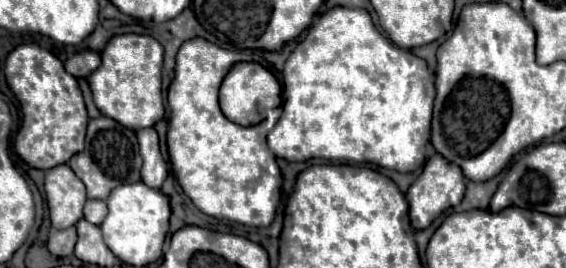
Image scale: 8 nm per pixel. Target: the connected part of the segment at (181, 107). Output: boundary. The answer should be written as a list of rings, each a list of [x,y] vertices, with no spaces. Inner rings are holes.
[[[202,37],[182,43],[182,47],[176,55],[174,79],[168,89],[168,105],[170,105],[168,153],[170,153],[170,163],[172,163],[172,169],[176,173],[180,187],[202,213],[216,217],[216,219],[238,221],[242,225],[268,227],[272,223],[276,207],[280,203],[283,177],[278,169],[274,153],[268,149],[266,135],[270,133],[274,123],[280,119],[280,109],[272,109],[272,121],[266,119],[254,127],[240,127],[222,115],[222,111],[218,107],[218,89],[220,89],[220,83],[222,83],[224,75],[228,73],[228,69],[238,61],[254,61],[254,57],[250,57],[246,53],[222,49]]]

